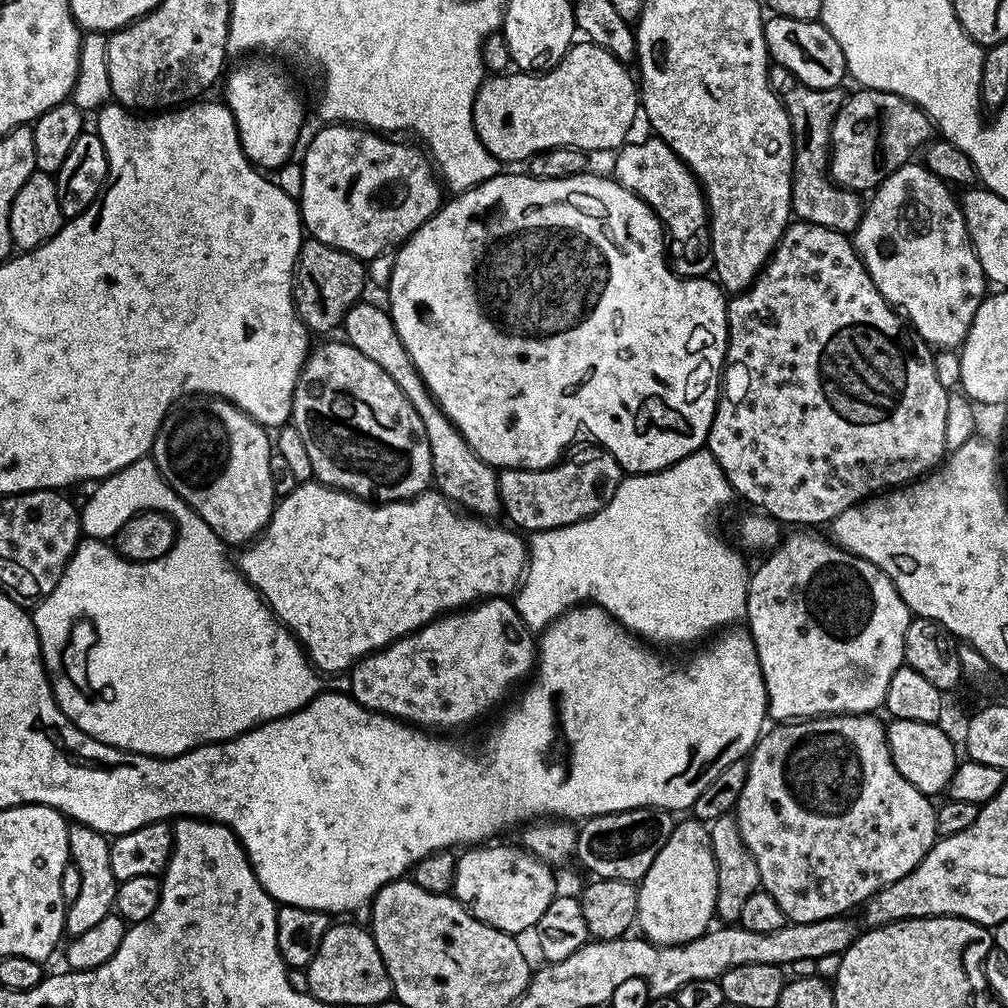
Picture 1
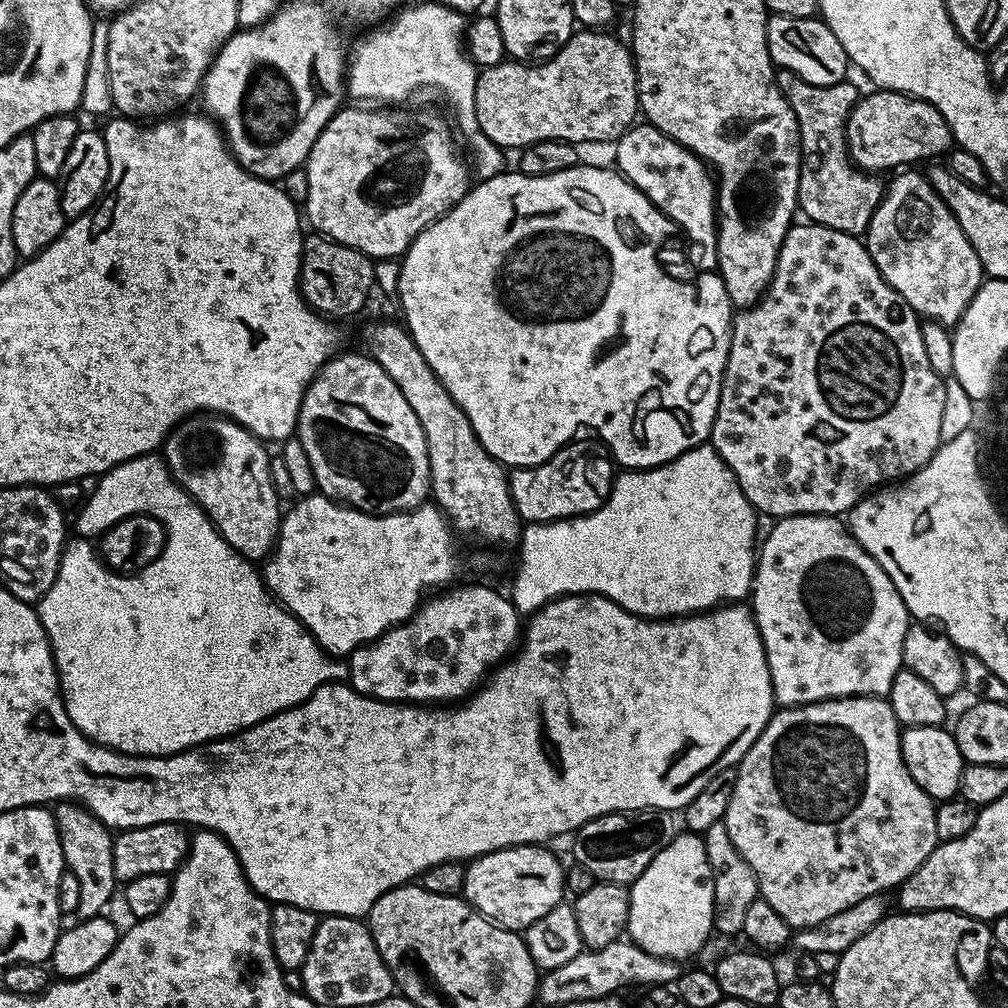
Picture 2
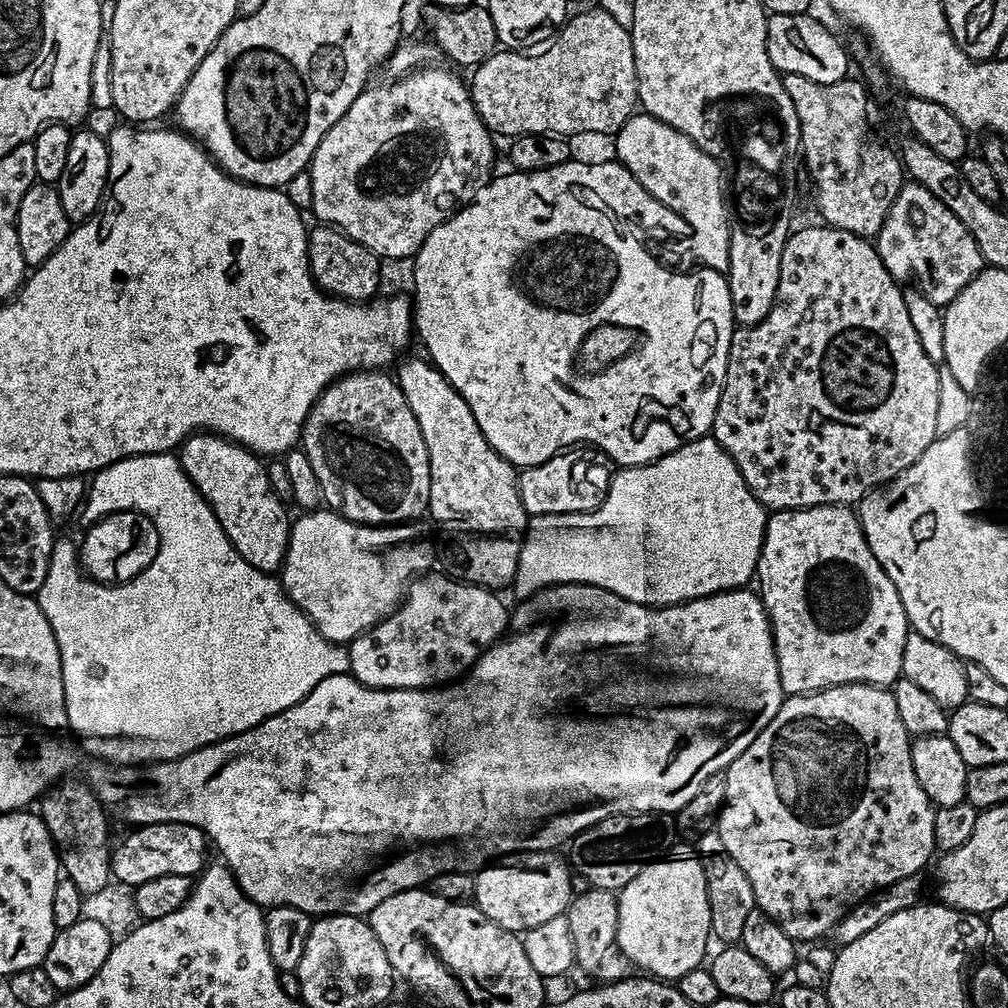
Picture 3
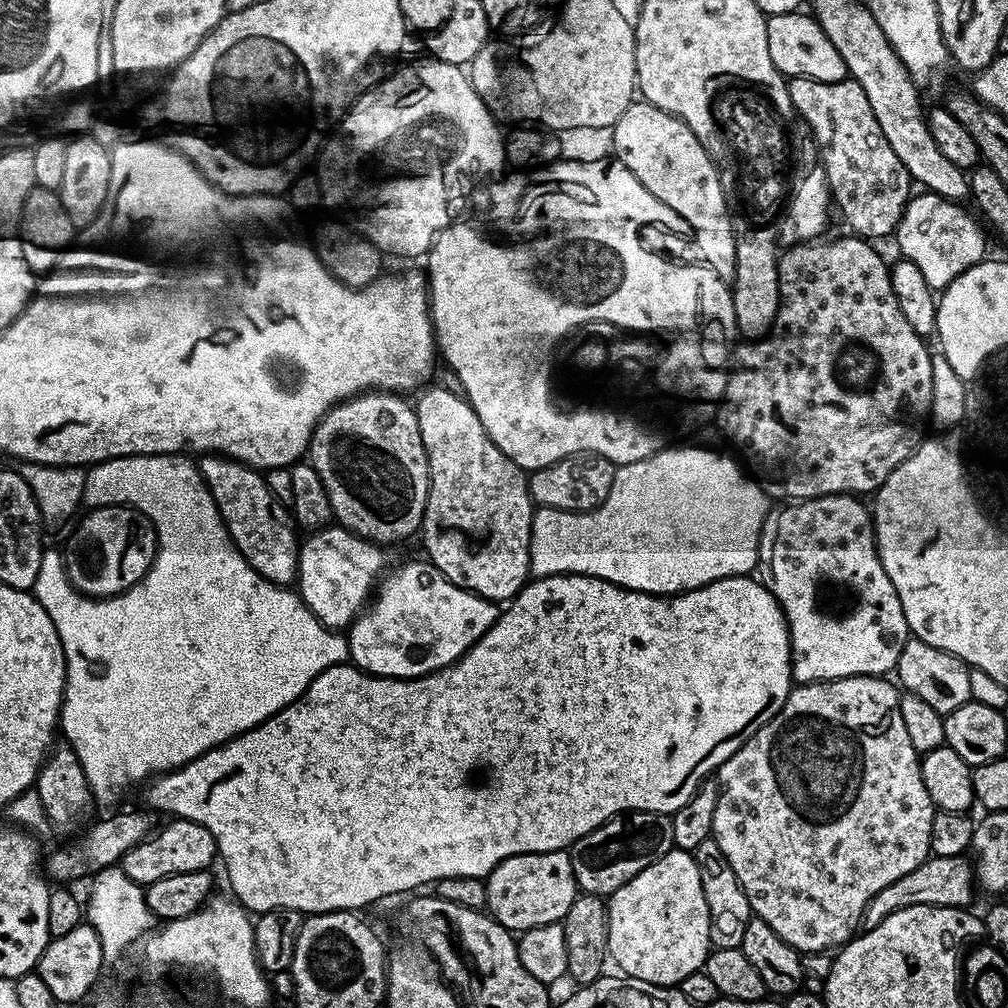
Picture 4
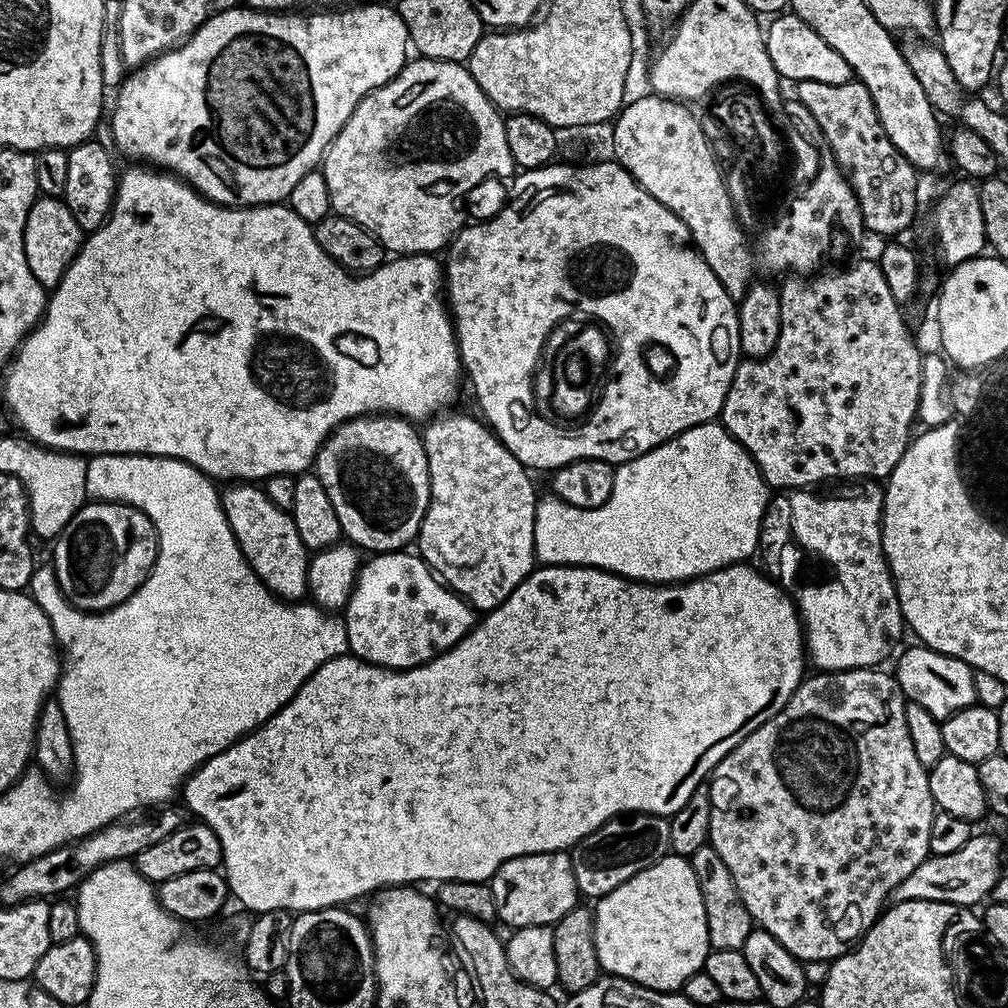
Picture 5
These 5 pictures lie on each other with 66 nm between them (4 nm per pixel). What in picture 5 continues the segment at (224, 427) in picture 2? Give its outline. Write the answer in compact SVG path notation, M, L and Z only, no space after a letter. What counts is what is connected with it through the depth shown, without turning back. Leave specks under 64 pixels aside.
M232 482L223 489L220 497L220 505L224 507L224 513L228 519L230 530L246 558L246 562L258 574L258 578L276 596L289 602L300 602L309 595L308 590L308 561L310 553L307 546L298 535L298 526L294 526L291 511L279 508L267 491L256 482Z

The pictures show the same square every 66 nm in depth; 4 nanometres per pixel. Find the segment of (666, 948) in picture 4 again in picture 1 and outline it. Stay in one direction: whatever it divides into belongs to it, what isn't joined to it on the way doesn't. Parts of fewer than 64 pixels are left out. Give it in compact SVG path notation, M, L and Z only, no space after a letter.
M687 818L673 827L666 846L658 850L658 858L650 862L650 870L638 882L638 910L636 924L641 928L643 939L653 944L685 944L708 931L716 916L716 895L718 894L718 874L714 854L710 846L709 825L703 820Z

